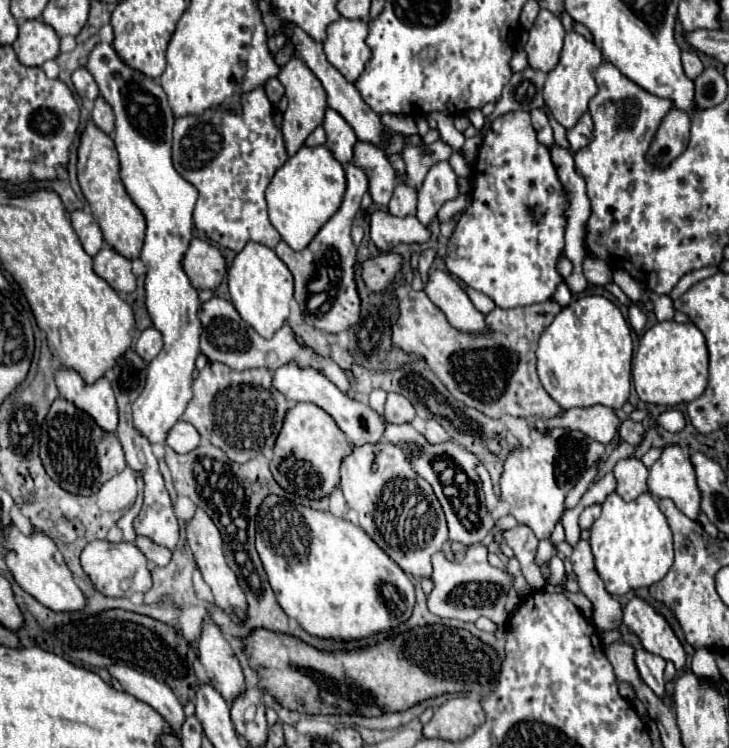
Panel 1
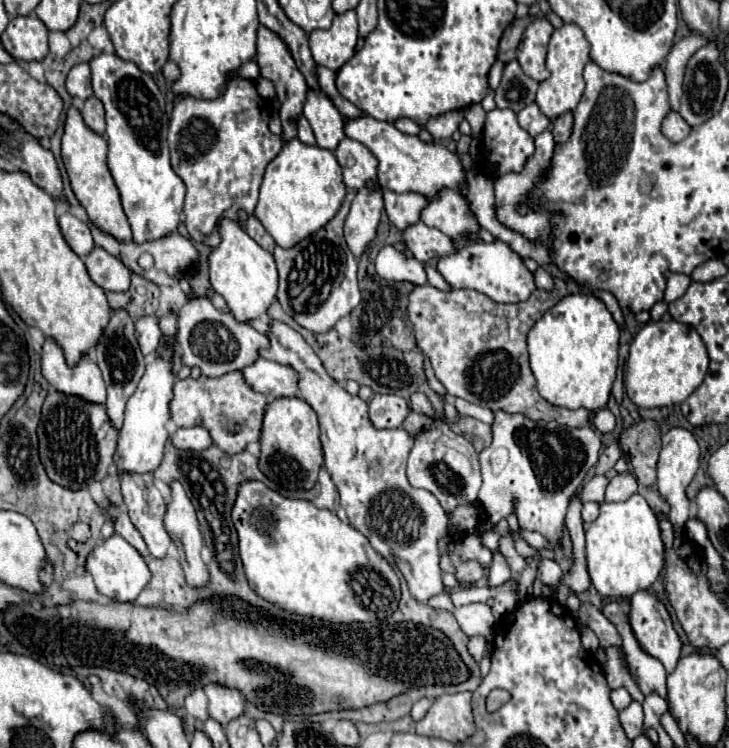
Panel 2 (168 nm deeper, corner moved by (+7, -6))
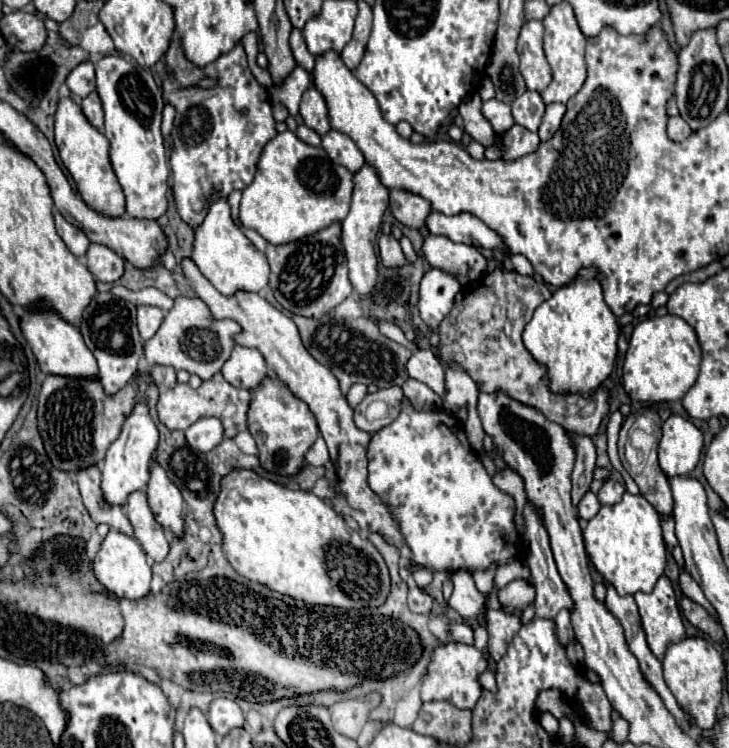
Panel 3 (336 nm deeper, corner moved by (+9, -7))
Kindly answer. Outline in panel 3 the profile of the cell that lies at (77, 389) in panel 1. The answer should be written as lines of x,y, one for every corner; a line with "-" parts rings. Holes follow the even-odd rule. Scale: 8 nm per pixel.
26,312
26,316
20,320
22,334
28,340
40,370
48,376
70,376
70,378
86,378
86,380
98,380
98,364
92,356
92,352
86,348
82,334
72,324
64,322
54,312

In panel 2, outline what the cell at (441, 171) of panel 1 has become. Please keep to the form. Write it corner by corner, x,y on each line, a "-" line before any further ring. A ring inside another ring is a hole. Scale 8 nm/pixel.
442,191
436,201
430,201
422,211
422,221
428,227
440,229
450,239
464,239
468,235
478,235
480,231
470,205
454,191

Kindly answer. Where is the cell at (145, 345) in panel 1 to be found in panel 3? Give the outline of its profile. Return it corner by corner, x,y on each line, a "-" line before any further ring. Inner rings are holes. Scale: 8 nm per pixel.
138,306
138,330
142,340
150,340
154,332
158,332
164,320
164,312
154,306

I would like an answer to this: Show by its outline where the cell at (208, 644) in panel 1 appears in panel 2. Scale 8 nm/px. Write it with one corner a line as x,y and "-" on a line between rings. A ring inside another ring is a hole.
216,683
204,687
208,695
208,715
220,725
228,725
244,713
244,697
236,689
220,687

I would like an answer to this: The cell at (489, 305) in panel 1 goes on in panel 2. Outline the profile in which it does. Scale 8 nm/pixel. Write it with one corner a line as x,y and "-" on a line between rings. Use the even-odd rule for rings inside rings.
426,265
426,275
428,275
428,283
430,283
432,287
438,287
438,289
442,289
442,291
448,291
448,289
450,289
448,283
444,283
442,275
440,275
432,265

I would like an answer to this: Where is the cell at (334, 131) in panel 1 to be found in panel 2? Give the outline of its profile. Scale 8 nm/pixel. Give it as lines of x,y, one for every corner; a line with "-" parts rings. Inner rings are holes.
308,89
304,101
304,117
310,121
312,131
316,135
318,147
336,149
340,139
344,139
344,119
340,111
334,107
330,97
322,91

